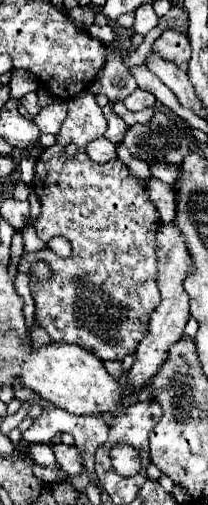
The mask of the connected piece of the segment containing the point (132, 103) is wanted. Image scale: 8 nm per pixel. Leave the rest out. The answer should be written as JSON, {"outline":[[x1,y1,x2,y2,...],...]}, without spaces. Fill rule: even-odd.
{"outline":[[136,88,128,98,124,98,124,100,122,100,122,104,124,104,128,110,138,112,138,110,144,110,144,108,148,108,148,106,152,108,152,106,156,104,156,98,154,98,154,94,146,92,146,90]]}

